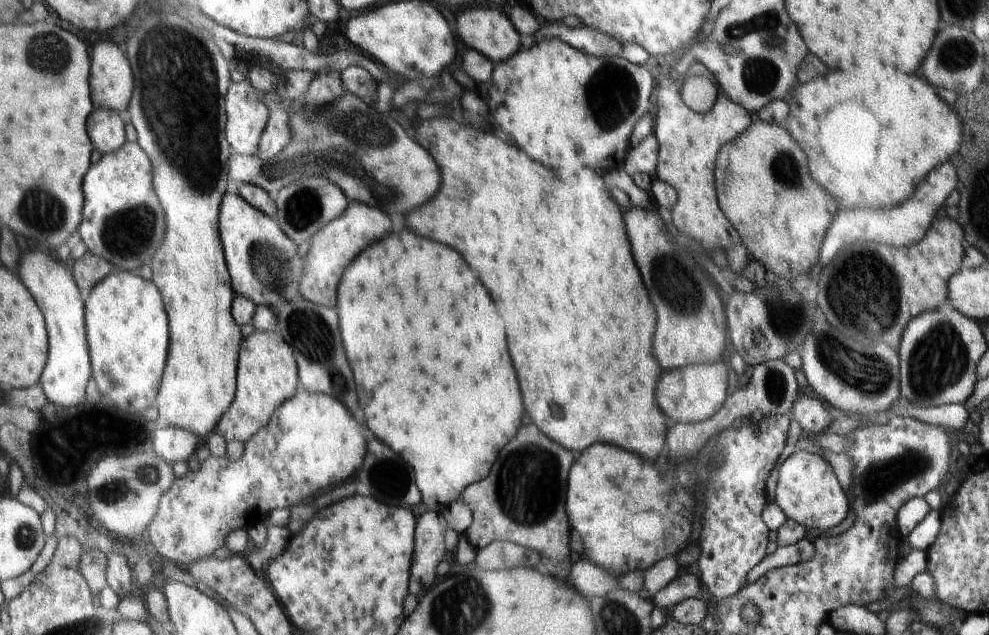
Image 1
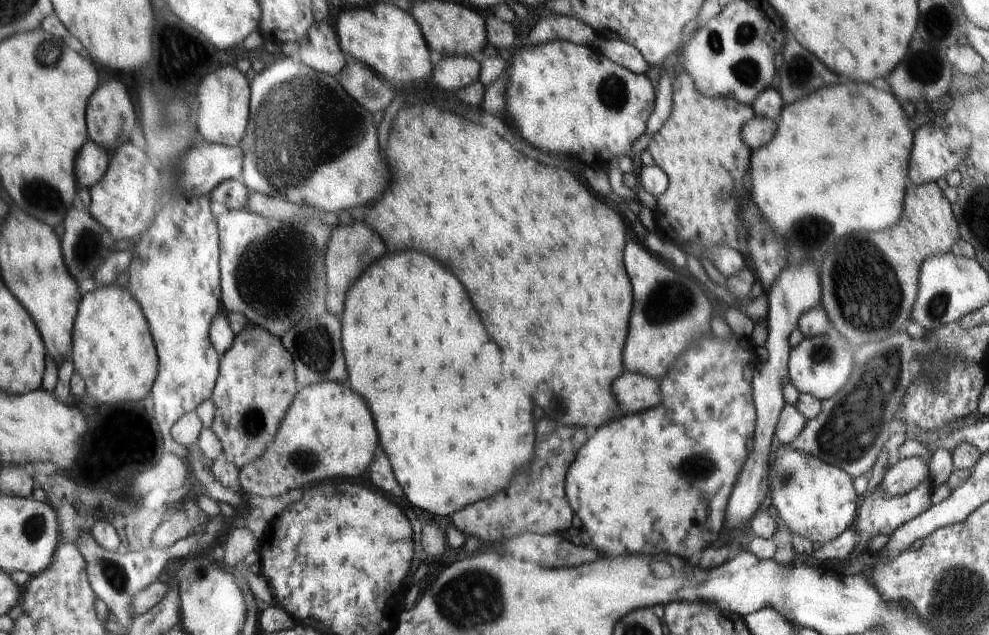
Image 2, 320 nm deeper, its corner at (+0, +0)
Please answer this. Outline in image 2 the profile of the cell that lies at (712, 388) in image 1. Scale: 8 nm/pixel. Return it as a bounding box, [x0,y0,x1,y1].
[612,372,660,414]

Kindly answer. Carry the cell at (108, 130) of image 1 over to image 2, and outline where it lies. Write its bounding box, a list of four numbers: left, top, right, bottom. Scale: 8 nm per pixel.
[75,141,109,190]

